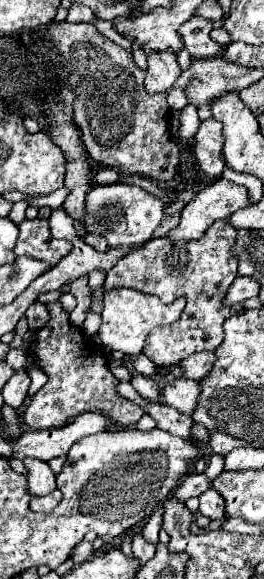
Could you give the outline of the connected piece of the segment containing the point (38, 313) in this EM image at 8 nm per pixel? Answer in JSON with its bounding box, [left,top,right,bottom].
[24,302,48,330]

